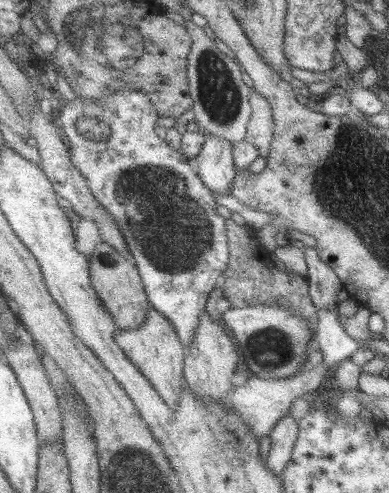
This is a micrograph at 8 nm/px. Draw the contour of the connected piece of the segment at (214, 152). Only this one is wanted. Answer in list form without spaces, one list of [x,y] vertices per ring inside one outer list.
[[[209,135],[205,141],[203,150],[193,161],[196,165],[197,173],[204,180],[207,188],[217,194],[230,194],[233,181],[238,173],[238,166],[234,159],[234,144],[220,136]]]

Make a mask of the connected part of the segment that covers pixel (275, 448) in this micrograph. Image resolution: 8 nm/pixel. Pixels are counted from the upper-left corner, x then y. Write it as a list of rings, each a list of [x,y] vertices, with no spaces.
[[[289,414],[273,429],[270,435],[272,449],[267,455],[267,467],[275,475],[282,476],[287,469],[287,463],[291,461],[291,455],[297,445],[299,432],[299,422]]]

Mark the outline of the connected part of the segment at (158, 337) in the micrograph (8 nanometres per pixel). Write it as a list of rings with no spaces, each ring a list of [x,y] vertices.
[[[156,308],[149,311],[144,326],[135,330],[117,329],[116,341],[124,349],[136,367],[149,379],[160,392],[165,402],[173,409],[180,408],[180,398],[186,386],[185,359],[187,350],[177,334],[173,323]]]

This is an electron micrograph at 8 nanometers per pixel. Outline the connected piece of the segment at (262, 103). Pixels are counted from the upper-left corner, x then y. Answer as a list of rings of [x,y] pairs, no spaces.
[[[254,91],[250,97],[253,114],[248,124],[245,141],[254,144],[260,150],[260,156],[267,158],[271,154],[273,132],[276,132],[276,120],[269,100]]]

